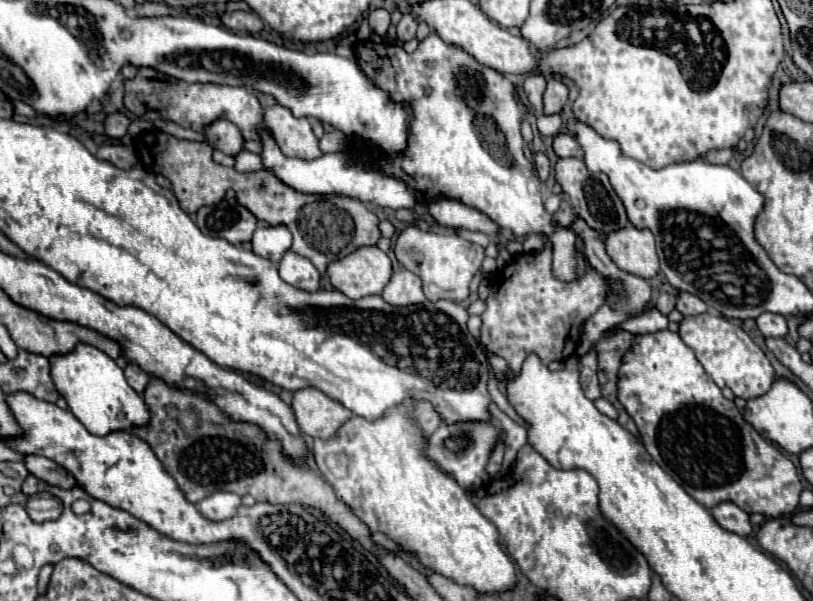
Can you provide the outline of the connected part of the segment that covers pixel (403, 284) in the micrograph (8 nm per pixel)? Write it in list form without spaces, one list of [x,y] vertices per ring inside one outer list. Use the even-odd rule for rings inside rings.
[[[407,269],[397,271],[393,275],[393,281],[389,281],[389,285],[383,289],[381,295],[391,305],[415,305],[415,303],[425,301],[421,279]]]

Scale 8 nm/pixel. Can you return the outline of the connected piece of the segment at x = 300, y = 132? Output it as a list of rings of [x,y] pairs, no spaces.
[[[275,103],[265,111],[265,127],[287,157],[299,159],[317,159],[321,155],[319,141],[311,131],[311,125],[305,117],[297,119],[293,113]]]

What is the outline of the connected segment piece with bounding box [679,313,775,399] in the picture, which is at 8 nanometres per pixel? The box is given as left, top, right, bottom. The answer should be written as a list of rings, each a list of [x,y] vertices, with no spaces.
[[[701,313],[695,317],[683,317],[679,323],[679,335],[687,347],[693,349],[697,361],[703,365],[707,375],[719,385],[729,387],[737,397],[749,399],[769,391],[773,383],[773,367],[759,347],[753,347],[753,339],[737,325],[729,323],[721,315]]]

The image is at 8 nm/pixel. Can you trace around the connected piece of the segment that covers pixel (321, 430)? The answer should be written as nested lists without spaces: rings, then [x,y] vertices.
[[[305,387],[293,393],[293,411],[301,431],[309,437],[329,439],[337,431],[341,421],[347,421],[353,413],[339,401],[327,397],[315,387]]]

